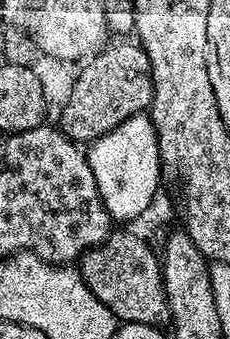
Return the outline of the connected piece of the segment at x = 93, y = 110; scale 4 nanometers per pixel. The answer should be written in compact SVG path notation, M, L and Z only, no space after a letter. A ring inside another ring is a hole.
M133 40L118 42L119 45L111 43L106 51L86 61L87 66L76 81L75 90L65 98L60 128L75 143L89 143L103 137L130 117L149 110L154 94L152 63L142 46Z

